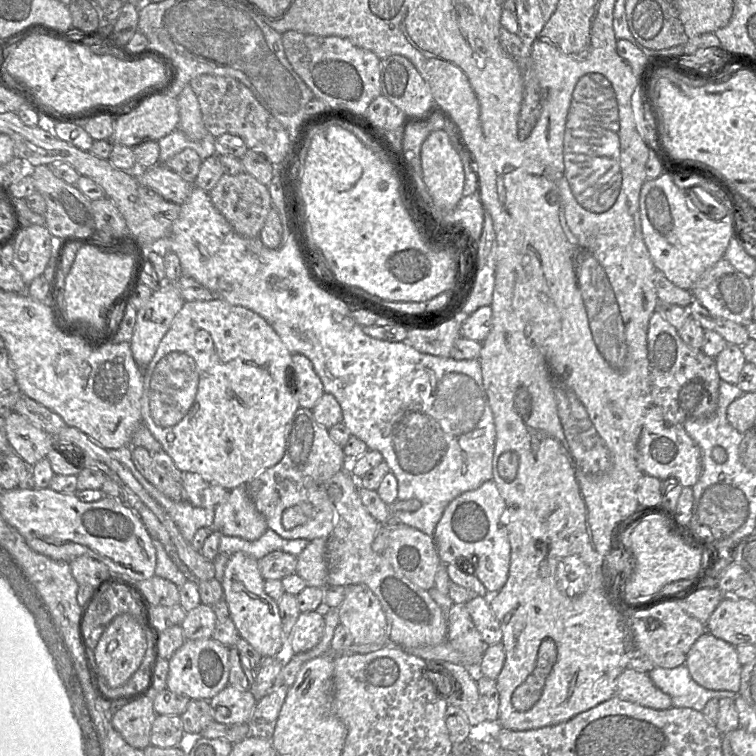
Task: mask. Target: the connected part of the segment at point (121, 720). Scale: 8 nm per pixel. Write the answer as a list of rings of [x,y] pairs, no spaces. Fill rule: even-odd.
[[[147,696],[121,706],[114,714],[112,724],[130,746],[144,750],[151,745],[151,728],[156,715],[153,697]]]

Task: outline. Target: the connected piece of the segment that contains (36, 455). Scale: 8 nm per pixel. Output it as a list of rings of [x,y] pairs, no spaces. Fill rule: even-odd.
[[[17,412],[5,418],[6,436],[11,450],[30,467],[45,458],[53,447],[53,437],[35,427]]]

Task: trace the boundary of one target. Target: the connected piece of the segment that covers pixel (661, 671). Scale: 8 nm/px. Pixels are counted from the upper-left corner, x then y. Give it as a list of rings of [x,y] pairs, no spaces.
[[[685,664],[675,668],[655,667],[648,675],[656,687],[670,696],[674,707],[701,712],[713,698],[735,700],[738,695],[727,690],[709,690],[702,687],[692,678]]]

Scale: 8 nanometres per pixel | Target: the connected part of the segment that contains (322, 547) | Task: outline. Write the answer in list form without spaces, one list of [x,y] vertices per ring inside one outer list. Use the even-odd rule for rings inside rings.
[[[323,538],[310,541],[297,556],[295,573],[306,582],[308,587],[327,586],[326,541],[327,539]]]

